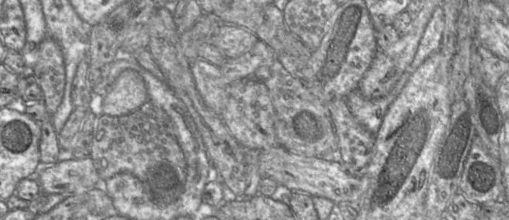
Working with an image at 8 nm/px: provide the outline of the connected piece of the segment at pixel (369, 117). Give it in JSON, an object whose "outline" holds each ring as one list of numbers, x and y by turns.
{"outline":[[404,72,393,89,383,97,366,99,359,90,354,90,344,98,351,114,373,135,378,132,389,106,405,86,410,74]]}

